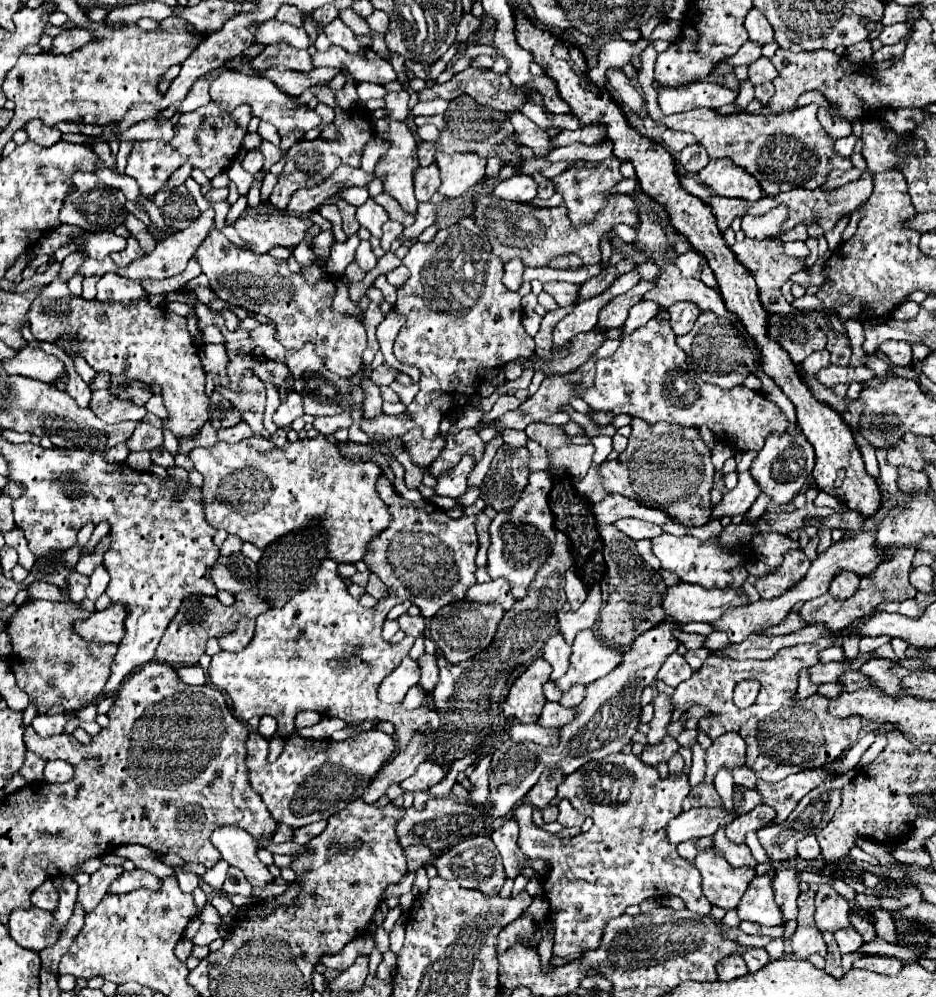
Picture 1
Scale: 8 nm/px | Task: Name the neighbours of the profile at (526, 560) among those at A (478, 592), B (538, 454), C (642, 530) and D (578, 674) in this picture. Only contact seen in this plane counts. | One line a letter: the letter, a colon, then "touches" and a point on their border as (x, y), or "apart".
A: touches (509, 583)
B: touches (538, 471)
C: apart
D: apart

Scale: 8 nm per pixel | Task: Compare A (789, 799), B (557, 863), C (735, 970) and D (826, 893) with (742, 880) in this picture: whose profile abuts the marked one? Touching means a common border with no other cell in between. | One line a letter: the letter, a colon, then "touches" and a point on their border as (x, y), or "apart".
A: apart
B: touches (701, 885)
C: apart
D: apart

